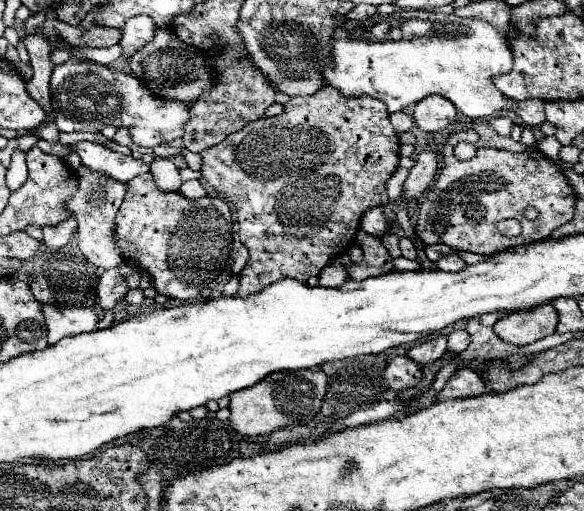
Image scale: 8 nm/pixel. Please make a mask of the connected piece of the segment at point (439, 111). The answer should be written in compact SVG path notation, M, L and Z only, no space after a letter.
M430 95L416 103L412 119L426 133L442 131L448 123L456 119L456 107L450 101L446 101L444 97Z

